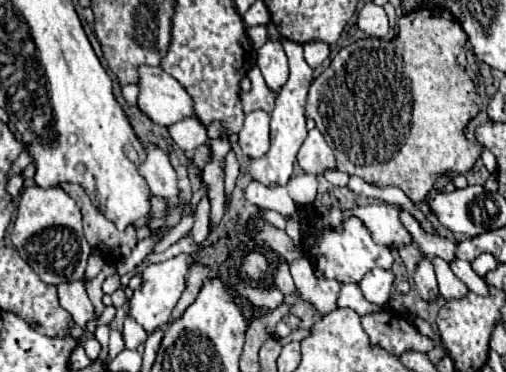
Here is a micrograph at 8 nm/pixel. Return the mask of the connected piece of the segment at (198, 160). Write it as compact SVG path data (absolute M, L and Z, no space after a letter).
M203 143L203 145L199 145L199 147L195 149L195 155L193 155L193 163L191 163L191 165L203 169L203 167L209 163L209 157L211 157L211 149L209 149L207 143Z

